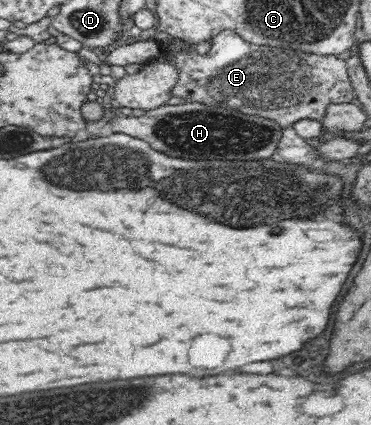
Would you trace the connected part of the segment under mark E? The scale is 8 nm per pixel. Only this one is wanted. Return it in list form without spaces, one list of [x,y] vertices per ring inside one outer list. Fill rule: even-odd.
[[[222,31],[212,39],[211,51],[207,56],[200,57],[180,53],[176,47],[169,49],[164,46],[164,54],[156,59],[167,61],[165,53],[173,54],[172,65],[178,67],[179,82],[172,96],[181,96],[201,104],[225,107],[246,115],[255,115],[277,122],[282,127],[291,126],[302,119],[321,120],[328,104],[355,102],[355,93],[349,78],[347,63],[336,55],[320,56],[312,53],[299,54],[294,49],[279,49],[264,45],[255,45],[244,40],[234,31]]]

